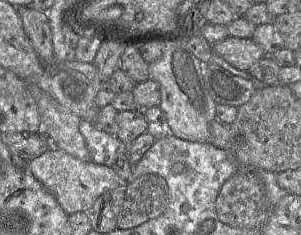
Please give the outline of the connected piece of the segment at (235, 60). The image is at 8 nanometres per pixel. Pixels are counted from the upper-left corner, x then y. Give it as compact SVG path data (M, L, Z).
M228 36L212 46L215 54L242 71L248 71L266 54L252 38L237 38Z

